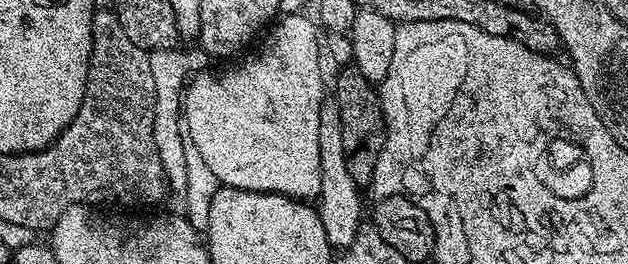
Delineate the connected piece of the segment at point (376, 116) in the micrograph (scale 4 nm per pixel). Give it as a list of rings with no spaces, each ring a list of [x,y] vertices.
[[[344,66],[336,76],[336,97],[334,103],[340,111],[342,122],[342,142],[346,166],[350,170],[350,178],[354,178],[356,187],[364,190],[372,183],[374,166],[378,162],[378,154],[384,145],[384,115],[380,105],[380,93],[377,85],[371,84],[354,66]]]

